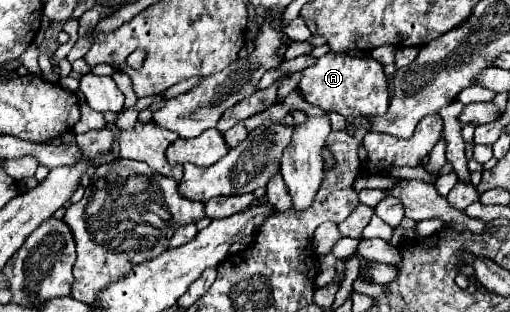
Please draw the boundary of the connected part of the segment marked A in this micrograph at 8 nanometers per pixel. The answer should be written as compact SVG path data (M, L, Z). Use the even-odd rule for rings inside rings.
M329 52L321 56L315 66L303 70L299 90L309 104L317 104L327 112L337 112L347 120L357 116L383 116L389 108L387 76L375 58L351 58L347 54Z

